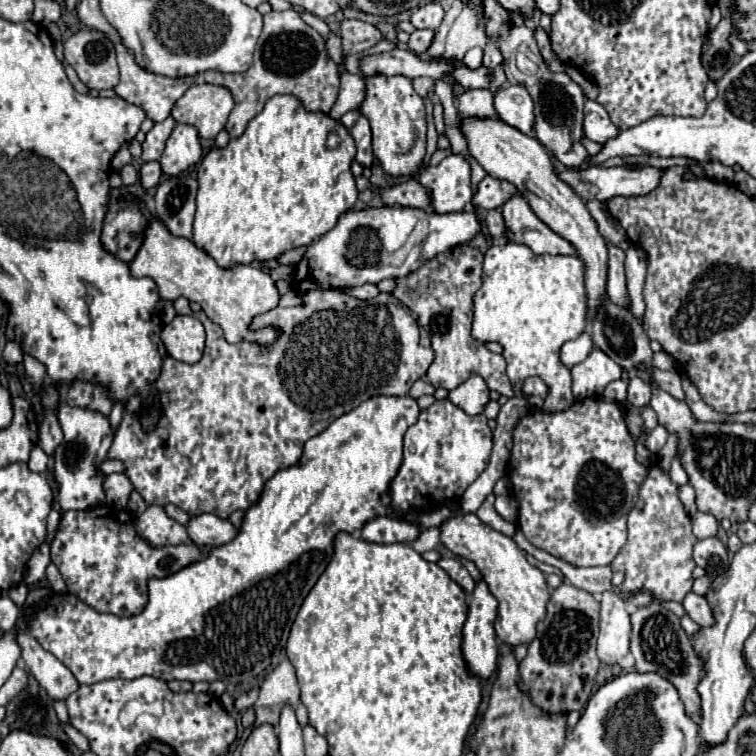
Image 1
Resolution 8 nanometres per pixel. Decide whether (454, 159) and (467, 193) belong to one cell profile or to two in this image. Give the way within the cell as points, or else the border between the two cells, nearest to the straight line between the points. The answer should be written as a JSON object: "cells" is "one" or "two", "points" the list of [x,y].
{"cells":"one","points":[[462,180]]}

